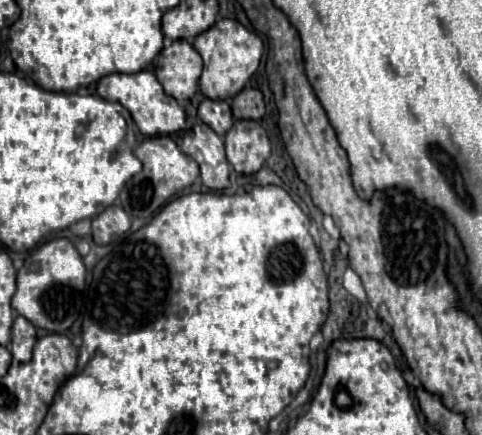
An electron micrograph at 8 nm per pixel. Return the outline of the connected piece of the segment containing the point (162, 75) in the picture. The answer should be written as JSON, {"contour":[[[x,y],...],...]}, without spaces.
{"contour":[[[174,40],[158,54],[154,72],[166,94],[174,96],[176,100],[190,100],[198,90],[202,58],[188,40]]]}

